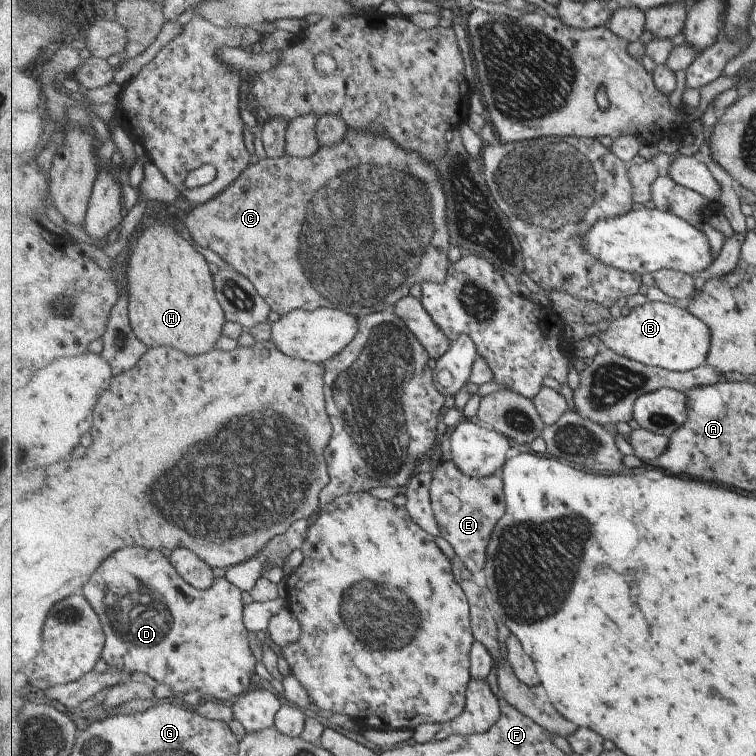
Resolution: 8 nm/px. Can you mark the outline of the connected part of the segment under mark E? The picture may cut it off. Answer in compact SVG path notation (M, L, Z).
M451 458L443 459L440 466L432 471L434 480L430 498L440 536L451 545L456 557L472 574L484 571L489 542L497 524L506 514L503 478L473 477L464 474Z

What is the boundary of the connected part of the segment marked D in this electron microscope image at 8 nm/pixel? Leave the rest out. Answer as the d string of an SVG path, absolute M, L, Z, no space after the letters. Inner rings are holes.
M121 548L117 550L115 554L111 554L101 566L99 570L93 574L93 578L89 580L89 584L85 586L85 596L87 600L91 602L93 608L95 608L101 622L103 622L105 634L107 640L105 643L104 653L102 654L103 660L110 667L118 670L127 670L127 672L142 672L147 674L159 684L167 684L174 690L175 699L181 694L191 691L199 691L206 699L215 699L219 701L225 701L232 703L236 697L241 697L241 694L245 694L247 690L253 688L251 684L251 673L255 673L255 656L249 648L249 630L245 626L244 622L244 604L241 599L241 588L235 586L231 580L227 580L227 577L217 577L211 588L207 590L197 590L194 586L191 586L177 572L177 568L173 566L170 557L165 556L163 552L159 550L147 550L147 548Z

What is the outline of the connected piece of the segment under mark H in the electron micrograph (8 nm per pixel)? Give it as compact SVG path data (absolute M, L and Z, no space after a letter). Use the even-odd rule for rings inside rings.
M163 222L144 226L139 236L135 238L125 270L133 332L147 348L172 346L187 356L211 352L224 335L226 314L217 298L207 258L173 226Z

